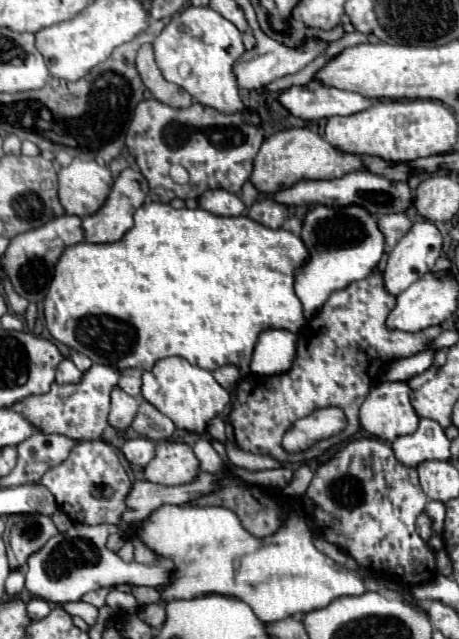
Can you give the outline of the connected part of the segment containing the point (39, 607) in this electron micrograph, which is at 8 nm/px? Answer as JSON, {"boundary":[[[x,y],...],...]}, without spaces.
{"boundary":[[[31,599],[31,601],[27,603],[27,615],[29,615],[33,621],[37,621],[37,619],[41,619],[41,617],[47,617],[49,611],[51,611],[51,607],[49,607],[49,603],[43,601],[43,599]]]}

